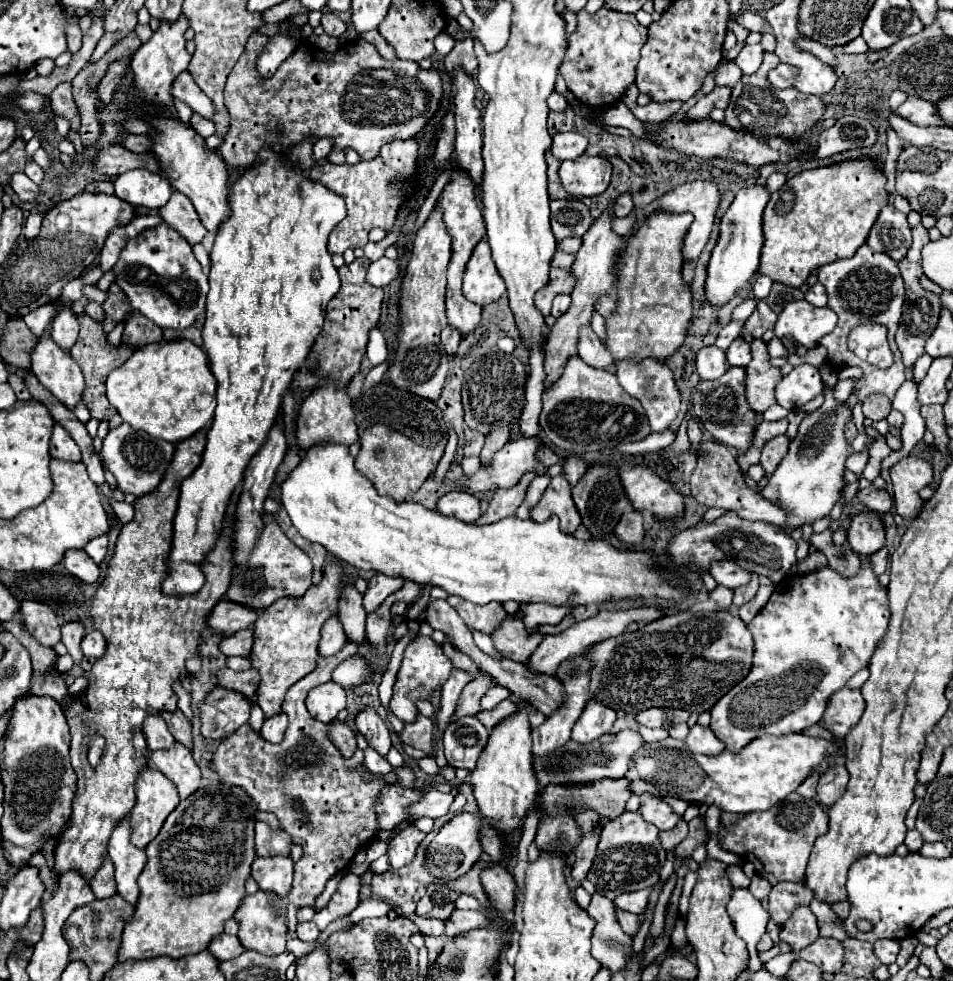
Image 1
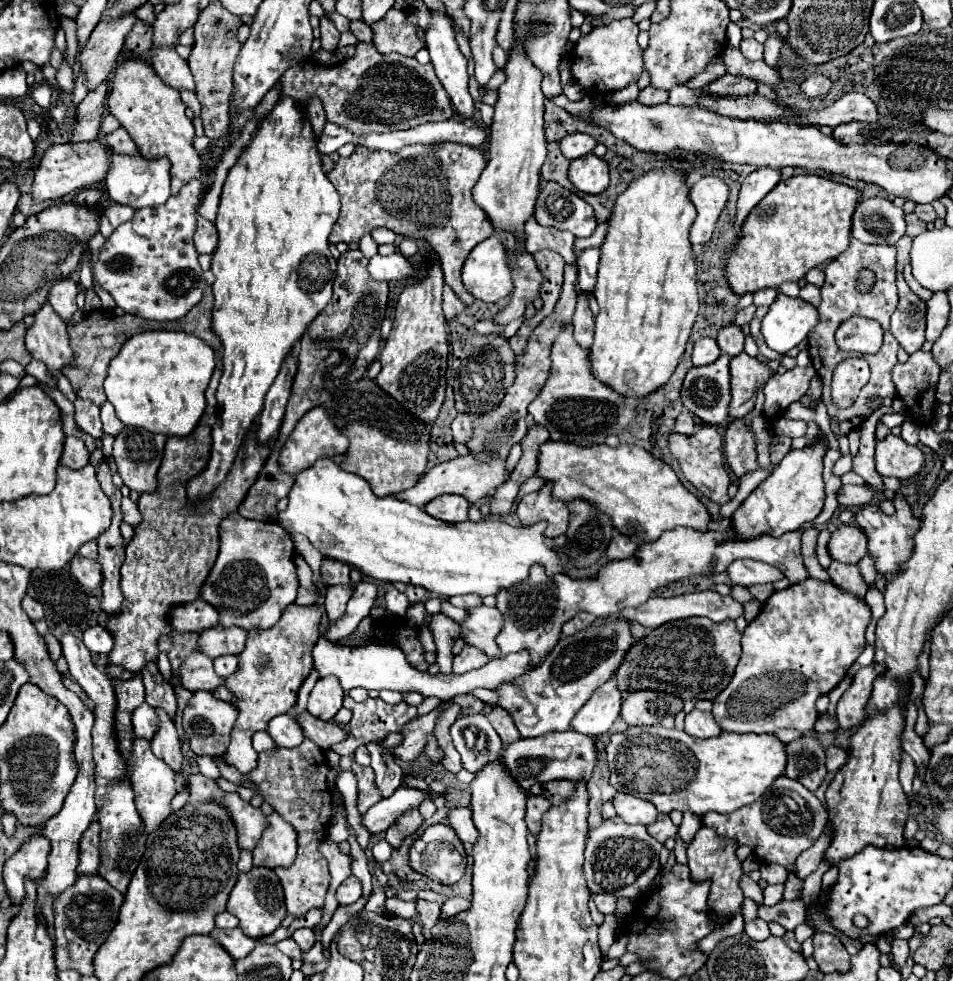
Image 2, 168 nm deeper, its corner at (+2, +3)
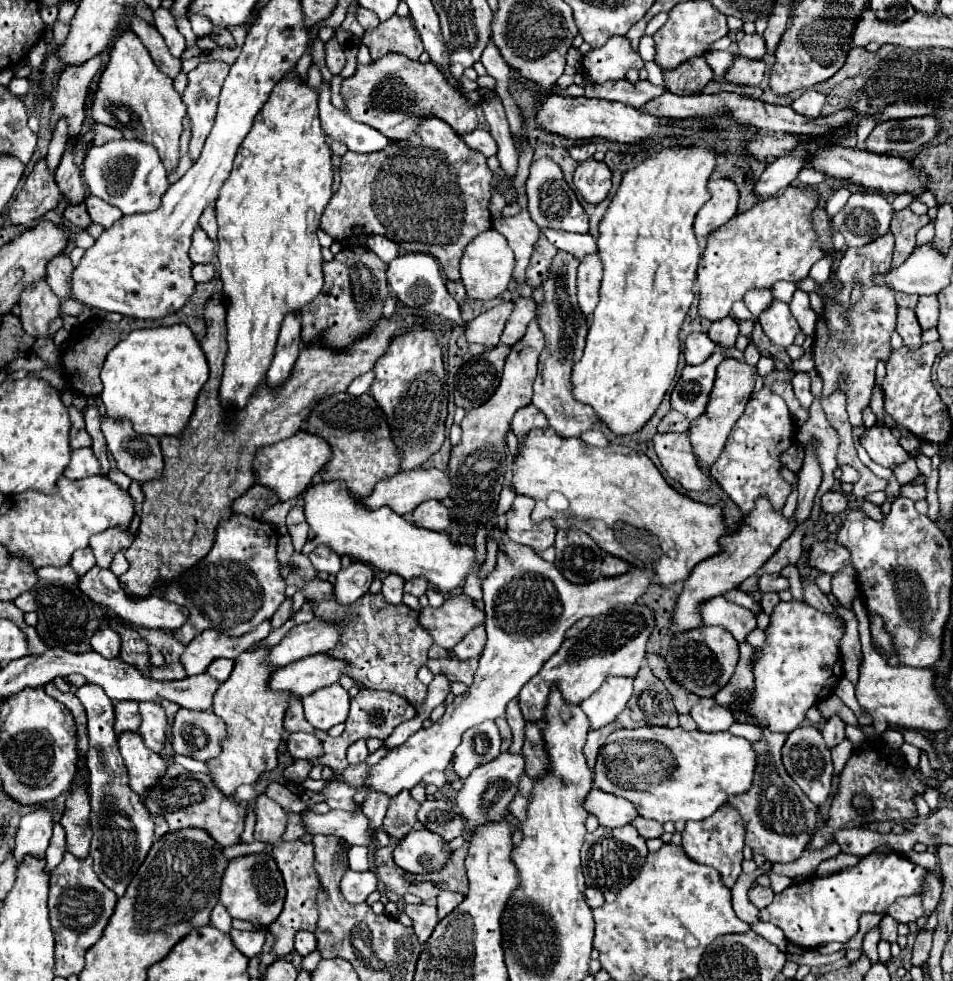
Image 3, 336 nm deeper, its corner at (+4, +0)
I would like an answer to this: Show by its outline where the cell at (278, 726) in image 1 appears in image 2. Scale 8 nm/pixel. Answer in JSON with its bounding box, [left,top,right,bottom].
[266,714,304,748]

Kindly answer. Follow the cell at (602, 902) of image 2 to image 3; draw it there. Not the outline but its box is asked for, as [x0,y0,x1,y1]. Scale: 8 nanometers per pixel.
[584,887,604,907]

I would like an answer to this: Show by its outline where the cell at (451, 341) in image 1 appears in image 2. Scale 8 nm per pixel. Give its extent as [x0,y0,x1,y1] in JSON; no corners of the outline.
[442,286,464,322]

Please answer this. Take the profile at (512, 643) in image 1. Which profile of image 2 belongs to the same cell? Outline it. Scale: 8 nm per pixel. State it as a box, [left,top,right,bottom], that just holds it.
[460,606,504,658]

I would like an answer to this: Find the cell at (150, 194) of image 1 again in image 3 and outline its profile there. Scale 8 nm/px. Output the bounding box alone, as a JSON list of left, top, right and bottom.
[82,139,170,215]

